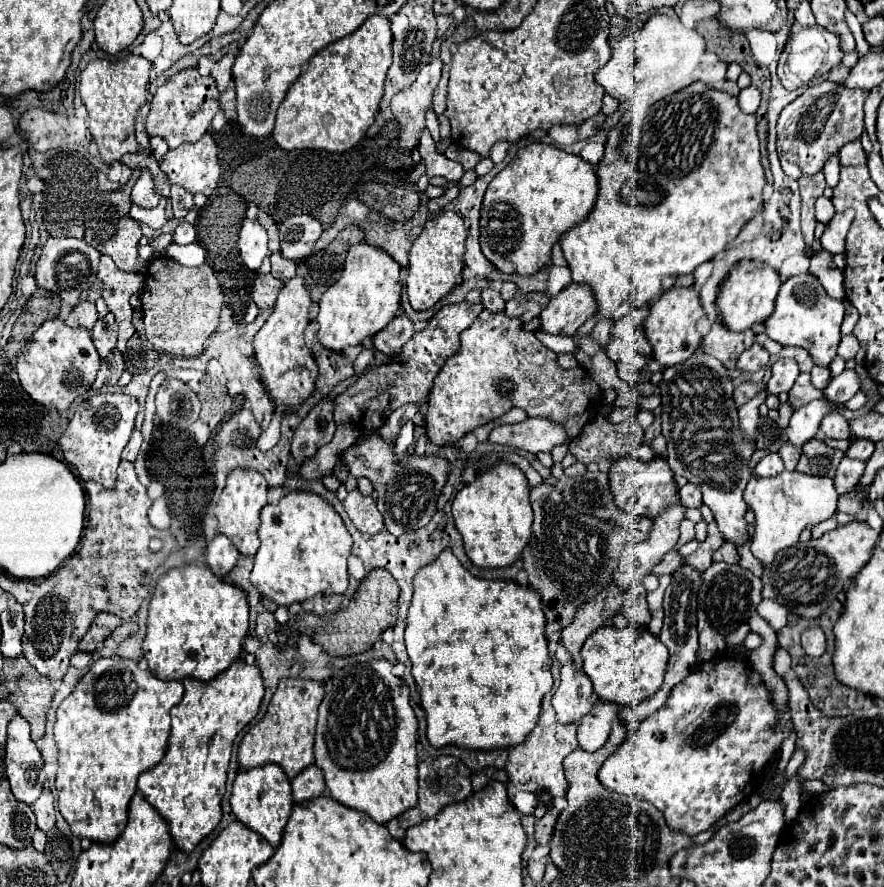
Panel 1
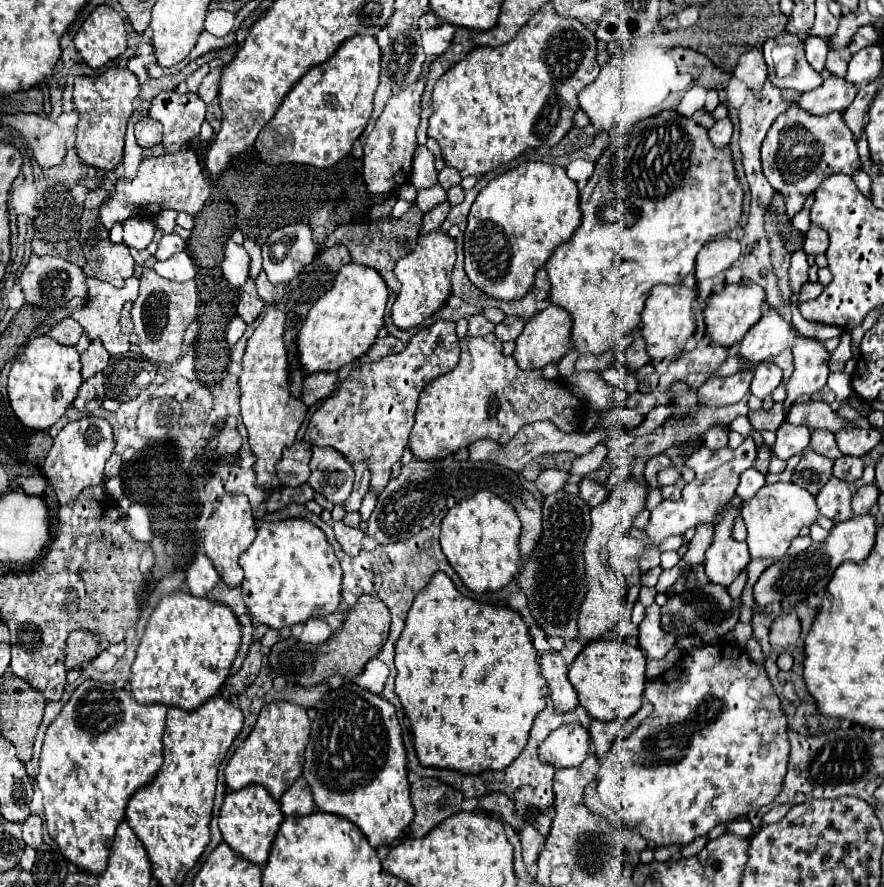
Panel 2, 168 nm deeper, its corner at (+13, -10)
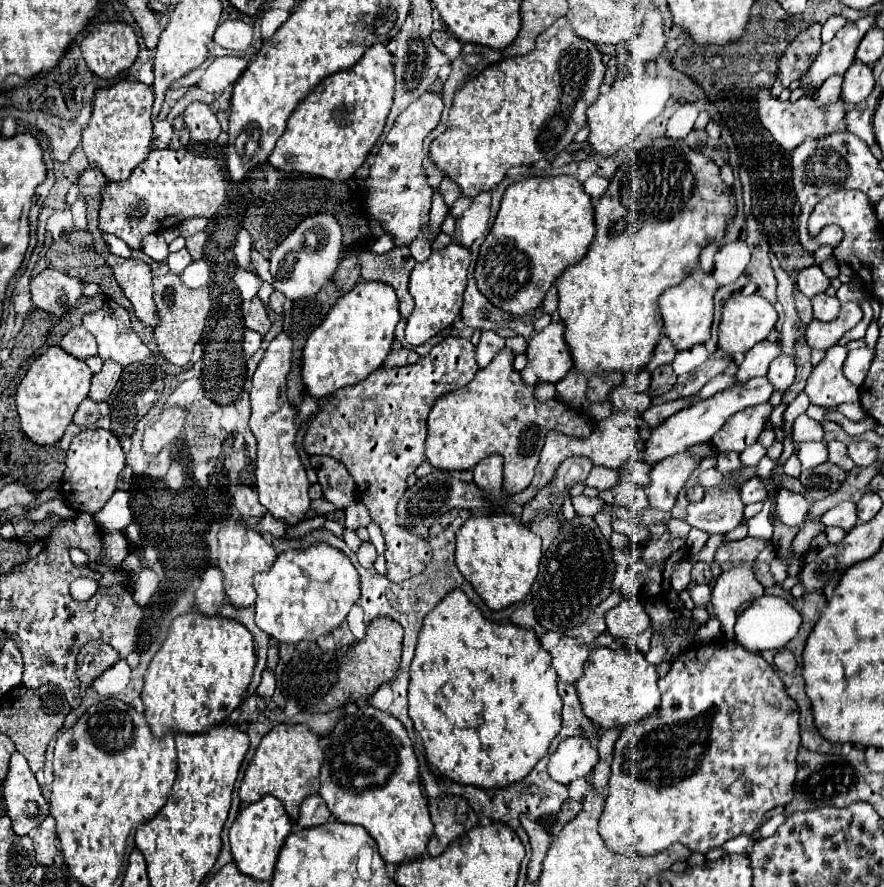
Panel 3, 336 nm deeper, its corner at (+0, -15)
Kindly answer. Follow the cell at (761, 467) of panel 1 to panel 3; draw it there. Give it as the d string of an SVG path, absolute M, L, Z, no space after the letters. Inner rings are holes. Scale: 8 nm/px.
M750 479L748 483L744 483L740 487L740 499L744 505L750 505L750 503L756 503L756 501L764 501L768 495L766 495L766 489L762 485L760 479Z

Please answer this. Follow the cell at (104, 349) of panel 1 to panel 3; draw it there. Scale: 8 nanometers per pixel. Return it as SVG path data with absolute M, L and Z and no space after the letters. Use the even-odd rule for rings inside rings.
M112 359L106 361L104 367L102 367L102 371L92 377L92 387L90 387L88 397L92 401L98 401L98 403L106 401L110 397L114 385L116 385L120 373L122 373L122 367L118 367L116 361L112 361Z

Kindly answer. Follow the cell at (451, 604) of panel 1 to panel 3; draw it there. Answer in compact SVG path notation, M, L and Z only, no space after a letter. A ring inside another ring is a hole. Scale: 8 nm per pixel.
M460 589L450 591L426 615L424 627L420 631L418 645L416 645L416 655L414 655L412 667L410 667L408 715L410 715L412 723L414 723L414 729L422 737L422 745L424 745L424 751L426 751L428 767L432 771L438 771L440 775L448 777L450 781L456 781L460 785L480 787L480 789L502 789L502 787L508 787L508 785L512 785L516 781L522 781L532 771L532 767L548 753L548 747L550 747L552 739L560 731L560 723L562 723L562 699L560 699L560 695L556 691L556 681L558 681L558 677L554 675L554 669L552 669L552 655L546 649L542 649L542 645L536 639L534 631L528 631L524 627L516 627L512 623L508 623L508 625L492 623L492 621L484 619L484 615L480 613L480 609L474 603L470 603L468 597Z

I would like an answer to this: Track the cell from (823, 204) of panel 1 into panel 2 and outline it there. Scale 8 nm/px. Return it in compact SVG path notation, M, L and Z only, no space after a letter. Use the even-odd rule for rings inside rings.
M811 226L805 234L805 252L807 254L823 254L827 250L829 244L829 234L825 234L825 230L821 230L821 226Z

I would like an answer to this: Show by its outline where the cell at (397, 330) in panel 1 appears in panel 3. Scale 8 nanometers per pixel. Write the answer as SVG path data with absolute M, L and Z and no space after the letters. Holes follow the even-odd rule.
M396 347L390 351L390 355L386 357L386 367L404 367L404 365L414 365L418 361L418 353L414 353L412 349L404 349L404 347Z

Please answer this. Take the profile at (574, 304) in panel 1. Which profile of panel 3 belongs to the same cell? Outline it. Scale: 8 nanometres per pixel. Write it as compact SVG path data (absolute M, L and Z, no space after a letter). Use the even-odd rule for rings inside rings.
M550 323L544 331L528 341L528 365L520 371L522 381L528 385L558 383L572 369L572 357L564 341L564 323Z

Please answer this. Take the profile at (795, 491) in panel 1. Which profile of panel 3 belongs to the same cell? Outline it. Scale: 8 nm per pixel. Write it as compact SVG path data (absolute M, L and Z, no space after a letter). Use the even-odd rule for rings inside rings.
M782 487L776 495L776 513L780 521L784 521L790 527L800 527L804 523L808 511L808 501L804 495L794 493L786 487Z

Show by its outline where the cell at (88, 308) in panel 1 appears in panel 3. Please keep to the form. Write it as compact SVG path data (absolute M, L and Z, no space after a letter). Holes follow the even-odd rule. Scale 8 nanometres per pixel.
M76 325L70 333L66 333L66 335L62 337L60 347L62 347L66 353L70 353L72 357L82 359L82 361L86 361L88 357L92 357L92 355L98 353L98 351L96 351L96 339L94 339L82 325Z

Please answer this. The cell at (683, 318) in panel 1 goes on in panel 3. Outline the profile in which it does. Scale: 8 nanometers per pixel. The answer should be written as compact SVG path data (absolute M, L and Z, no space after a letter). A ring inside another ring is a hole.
M698 265L696 269L690 269L686 279L680 285L668 287L664 295L658 299L660 313L664 319L664 335L668 335L678 351L690 349L698 343L706 343L710 339L710 327L712 327L712 297L718 289L718 283L710 273L704 273Z

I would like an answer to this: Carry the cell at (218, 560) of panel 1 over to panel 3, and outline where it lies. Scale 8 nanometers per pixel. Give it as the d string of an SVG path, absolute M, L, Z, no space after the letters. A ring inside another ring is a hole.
M210 567L204 577L202 585L194 593L196 597L196 611L202 615L216 615L218 607L224 603L224 587L222 587L224 575L218 571L218 567Z

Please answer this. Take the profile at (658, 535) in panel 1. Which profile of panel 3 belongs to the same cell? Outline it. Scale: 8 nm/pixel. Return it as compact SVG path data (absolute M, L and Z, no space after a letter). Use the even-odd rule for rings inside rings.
M706 489L704 499L688 505L688 525L706 533L728 533L740 525L744 503L740 501L738 489Z

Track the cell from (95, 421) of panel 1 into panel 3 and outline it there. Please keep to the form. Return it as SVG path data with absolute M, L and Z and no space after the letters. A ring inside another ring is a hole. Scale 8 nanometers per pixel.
M84 429L72 439L66 451L66 471L62 477L62 499L78 513L94 515L116 491L118 473L124 469L124 453L120 441L106 429Z

